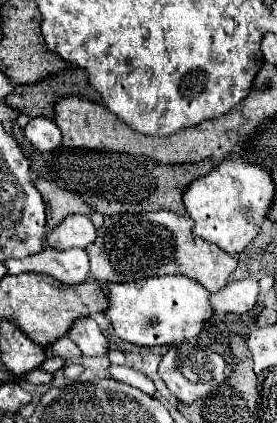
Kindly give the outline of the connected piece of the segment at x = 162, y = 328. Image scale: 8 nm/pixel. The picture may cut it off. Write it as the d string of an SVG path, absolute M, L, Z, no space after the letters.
M166 275L150 277L134 283L108 285L110 309L106 315L112 321L114 333L134 345L154 347L172 345L186 339L194 339L202 333L206 321L212 317L210 293L190 277Z

